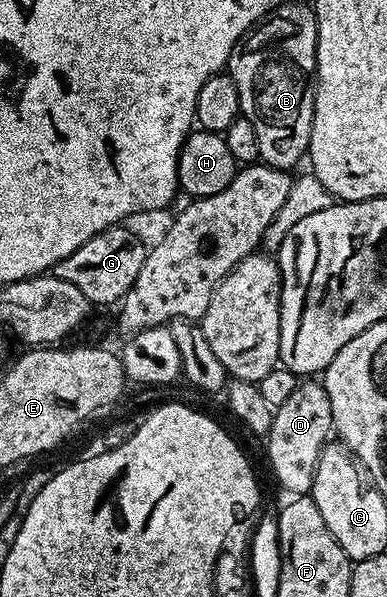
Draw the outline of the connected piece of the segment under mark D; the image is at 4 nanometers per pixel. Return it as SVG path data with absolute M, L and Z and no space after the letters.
M312 377L297 382L290 398L273 410L272 424L266 436L268 463L272 466L272 475L289 491L289 496L304 497L311 492L320 454L332 434L330 399L326 397L323 382Z

